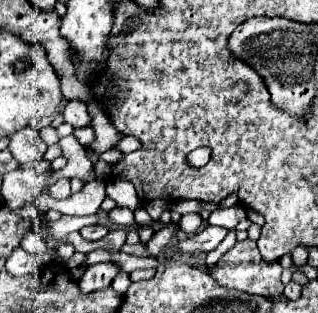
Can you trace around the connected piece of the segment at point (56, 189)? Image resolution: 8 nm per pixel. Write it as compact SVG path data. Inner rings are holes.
M64 178L64 180L58 180L52 188L50 188L50 196L56 198L56 200L62 200L62 198L68 198L72 192L70 192L70 180Z

